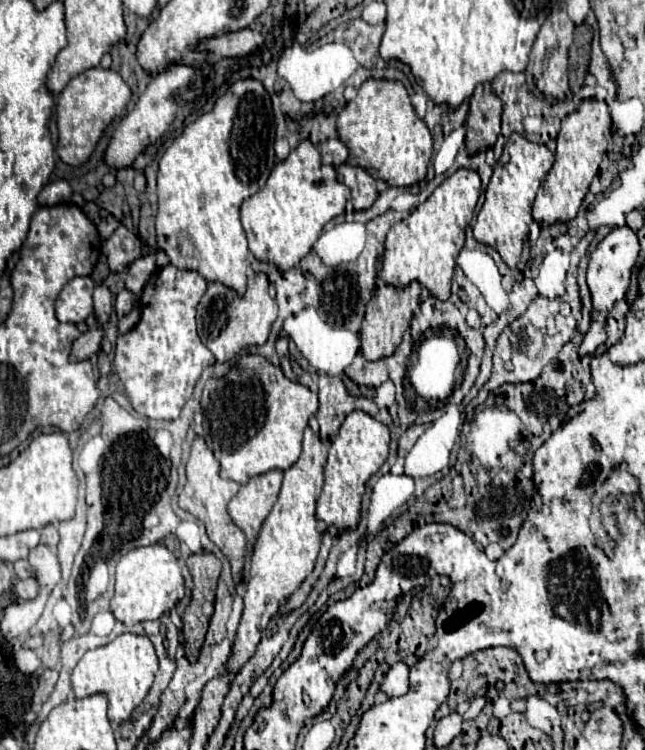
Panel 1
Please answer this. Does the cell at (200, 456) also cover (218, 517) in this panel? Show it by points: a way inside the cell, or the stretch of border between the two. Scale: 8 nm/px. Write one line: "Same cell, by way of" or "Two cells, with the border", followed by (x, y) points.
Same cell, by way of (217, 517)

